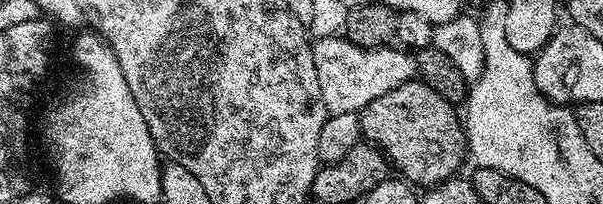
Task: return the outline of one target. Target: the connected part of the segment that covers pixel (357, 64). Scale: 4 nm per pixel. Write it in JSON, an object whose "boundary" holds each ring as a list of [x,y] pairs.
{"boundary":[[[341,35],[321,37],[318,41],[316,38],[312,47],[319,91],[329,113],[360,114],[371,99],[379,99],[379,95],[387,95],[387,91],[395,91],[395,87],[414,80],[417,72],[414,54],[401,47],[364,49]]]}

